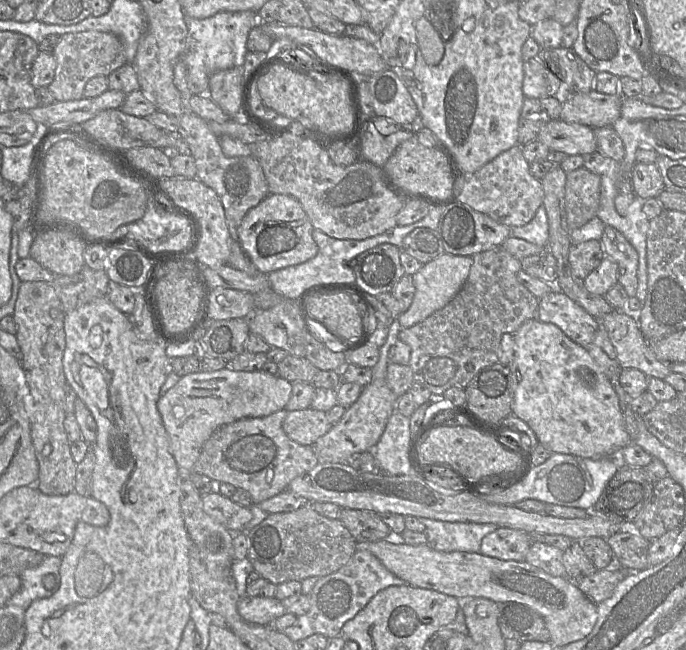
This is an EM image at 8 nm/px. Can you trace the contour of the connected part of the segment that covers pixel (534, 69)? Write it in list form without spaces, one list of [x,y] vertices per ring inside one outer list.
[[[537,57],[524,62],[524,80],[522,90],[527,98],[555,97],[562,104],[567,98],[563,82]]]

